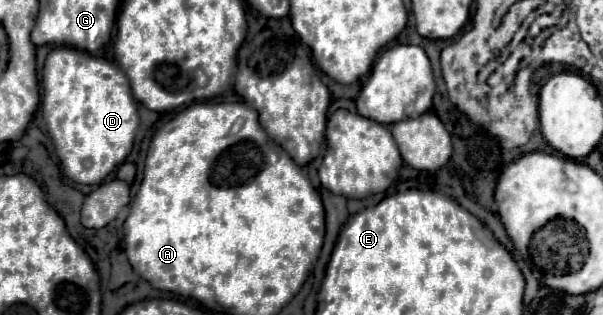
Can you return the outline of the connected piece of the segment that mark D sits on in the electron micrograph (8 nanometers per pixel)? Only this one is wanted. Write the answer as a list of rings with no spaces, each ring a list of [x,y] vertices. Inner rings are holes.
[[[56,47],[46,57],[42,87],[42,117],[64,175],[82,185],[102,183],[116,165],[124,163],[138,129],[138,109],[128,87],[128,77],[114,58],[94,58],[85,51]]]

